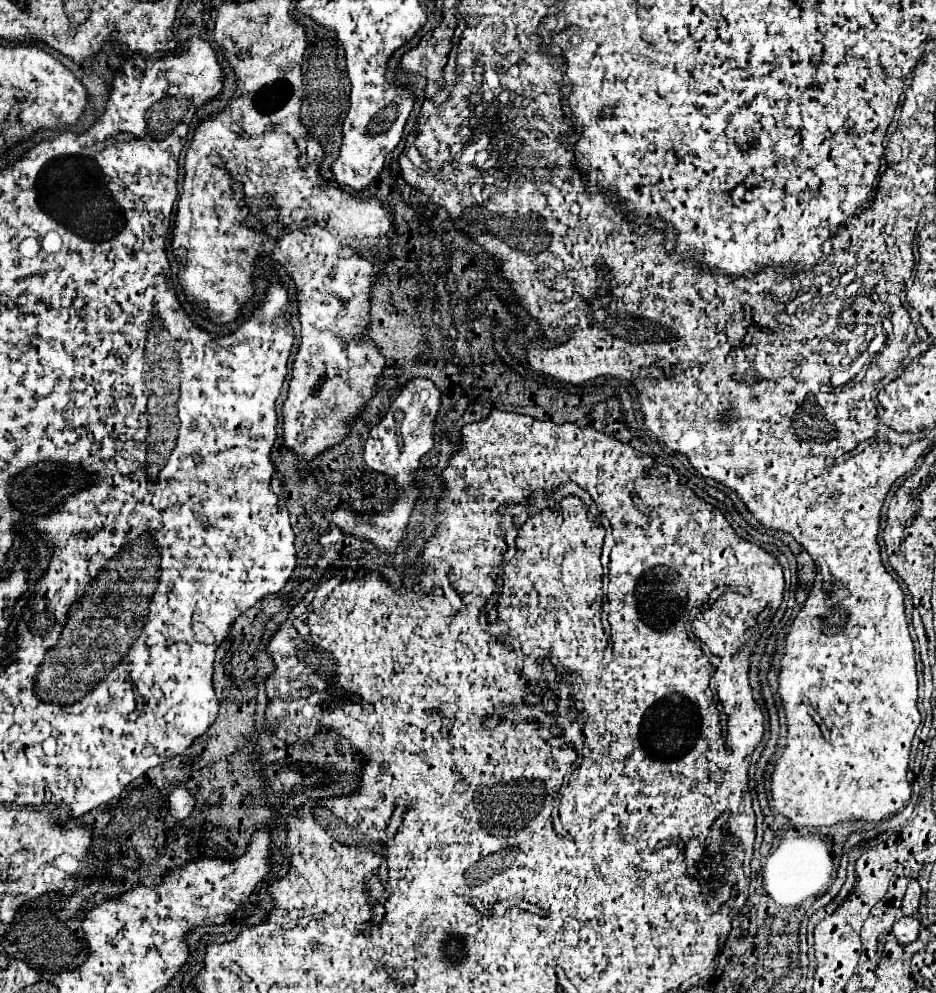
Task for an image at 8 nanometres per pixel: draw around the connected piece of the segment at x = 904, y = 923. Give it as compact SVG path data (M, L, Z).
M900 917L894 923L894 935L900 945L908 945L908 943L916 941L918 933L920 933L920 923L916 917Z

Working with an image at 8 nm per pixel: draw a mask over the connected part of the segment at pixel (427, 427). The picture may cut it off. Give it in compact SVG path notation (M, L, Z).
M418 377L400 391L400 395L392 401L388 413L382 417L382 421L372 427L364 449L364 461L372 471L388 475L394 481L398 495L390 509L372 513L366 519L354 509L336 509L330 515L330 523L336 525L344 535L352 535L362 541L368 541L380 551L392 555L396 553L400 543L406 539L406 527L410 515L422 493L422 485L420 481L416 481L416 471L420 467L420 457L434 447L434 423L436 423L438 409L440 409L440 391L432 381Z

